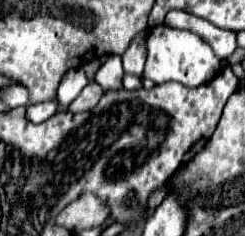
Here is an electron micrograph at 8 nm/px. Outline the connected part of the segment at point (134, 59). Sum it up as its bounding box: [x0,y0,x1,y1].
[121,31,145,77]

